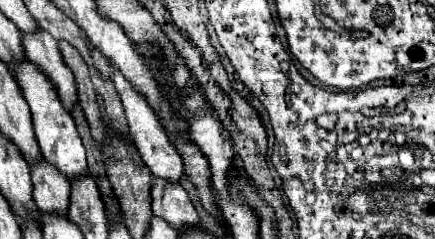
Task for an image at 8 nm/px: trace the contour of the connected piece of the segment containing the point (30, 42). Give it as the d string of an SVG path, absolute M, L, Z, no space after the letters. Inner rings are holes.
M39 28L35 36L23 36L23 48L27 58L43 70L43 74L55 84L57 94L61 104L71 112L79 102L77 102L77 88L75 88L75 78L73 72L67 68L59 42L49 34Z

